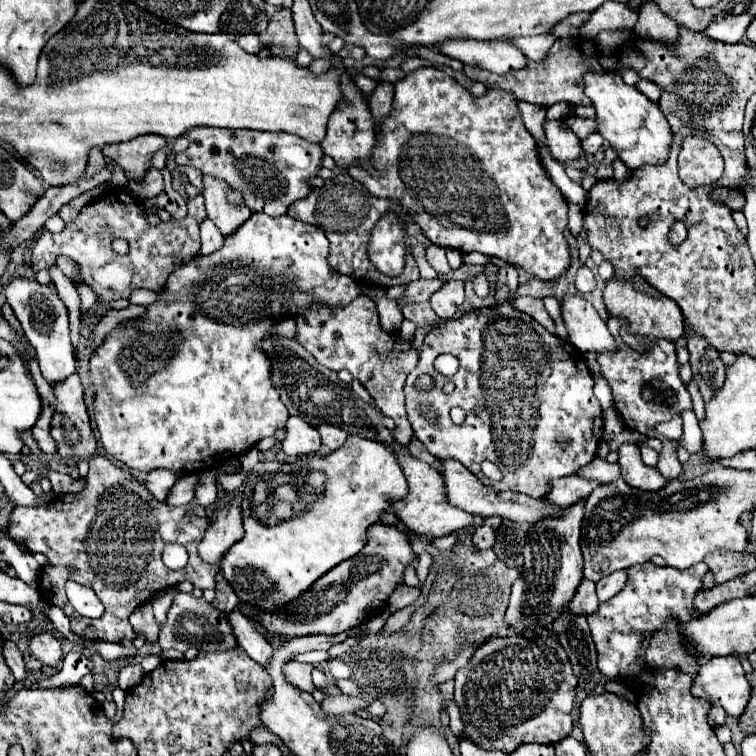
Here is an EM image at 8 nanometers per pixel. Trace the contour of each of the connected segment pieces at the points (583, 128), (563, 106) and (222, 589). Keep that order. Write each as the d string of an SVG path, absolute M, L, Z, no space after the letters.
M570 116L566 118L566 126L570 126L570 130L584 140L588 134L596 132L596 120L594 118L580 118L580 116Z
M556 102L546 108L546 116L552 120L562 120L570 114L570 104L568 102Z
M222 572L216 576L216 598L212 600L212 604L214 604L214 608L218 608L220 612L226 612L226 614L230 614L238 604L238 596L234 594L232 586L226 582Z

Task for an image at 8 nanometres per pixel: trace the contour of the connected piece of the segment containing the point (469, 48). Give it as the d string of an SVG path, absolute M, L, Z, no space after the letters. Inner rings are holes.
M452 40L444 42L440 46L434 46L434 50L456 58L464 64L478 66L488 72L496 74L508 74L510 70L520 70L526 66L526 56L518 46L514 46L510 40L488 40L488 42L476 42L476 40Z

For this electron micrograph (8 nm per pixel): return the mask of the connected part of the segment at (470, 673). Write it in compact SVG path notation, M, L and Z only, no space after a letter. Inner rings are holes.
M520 636L510 638L488 638L478 646L478 654L470 658L470 666L464 666L456 674L454 702L460 708L462 720L466 720L466 732L476 746L484 750L510 752L526 742L556 744L572 732L572 708L576 698L576 676L572 672L570 660L552 638L526 640Z

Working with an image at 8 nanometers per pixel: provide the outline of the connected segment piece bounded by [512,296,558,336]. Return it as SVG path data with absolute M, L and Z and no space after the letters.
M530 296L516 298L516 300L512 302L512 306L518 308L518 310L522 310L522 312L526 312L526 314L530 314L536 322L540 322L546 330L550 330L550 334L558 336L556 330L554 330L554 320L552 320L550 314L546 312L546 308L544 308L544 304L542 304L540 298L530 298Z

